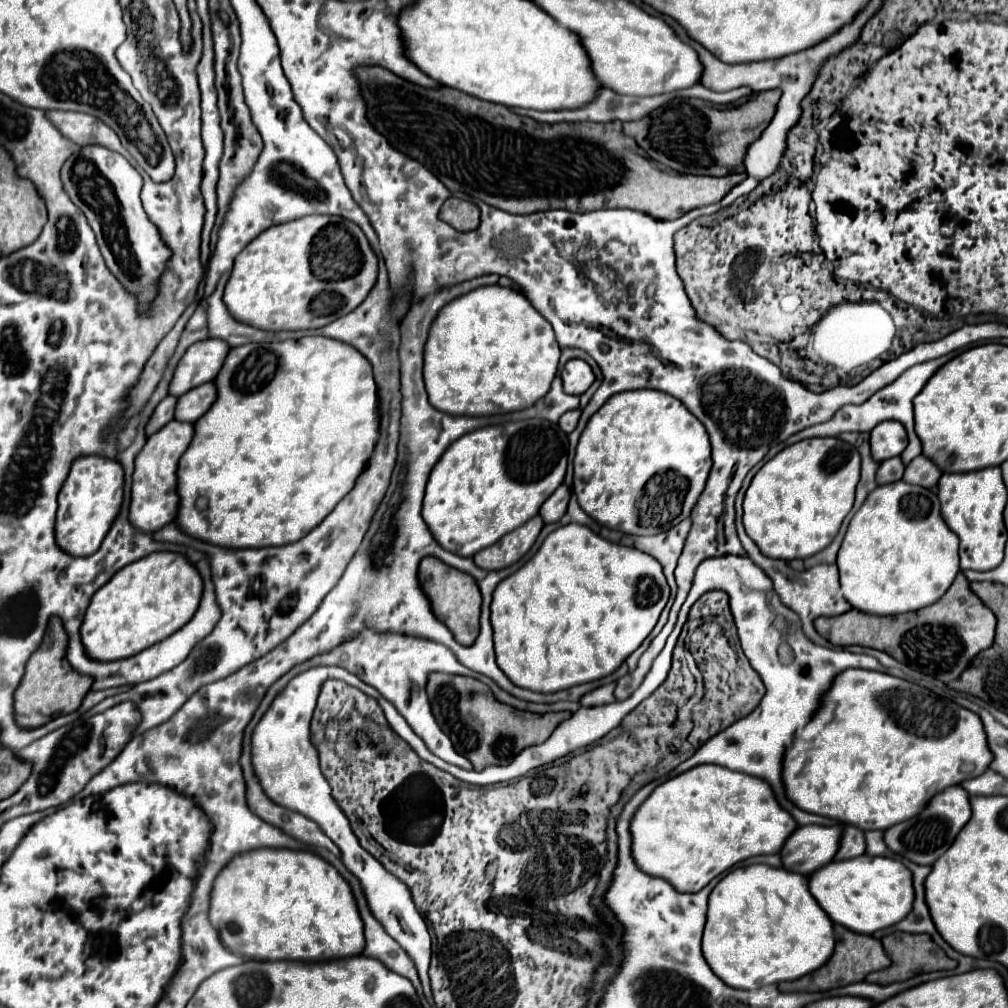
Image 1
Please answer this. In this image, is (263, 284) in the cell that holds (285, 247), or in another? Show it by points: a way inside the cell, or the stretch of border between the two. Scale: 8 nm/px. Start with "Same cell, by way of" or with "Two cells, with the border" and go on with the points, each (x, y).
Same cell, by way of (276, 262), (282, 275), (263, 283)

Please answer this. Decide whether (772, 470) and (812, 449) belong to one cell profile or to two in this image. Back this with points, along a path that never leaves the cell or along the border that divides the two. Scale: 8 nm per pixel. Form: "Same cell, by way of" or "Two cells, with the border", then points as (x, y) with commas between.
Same cell, by way of (800, 465)

